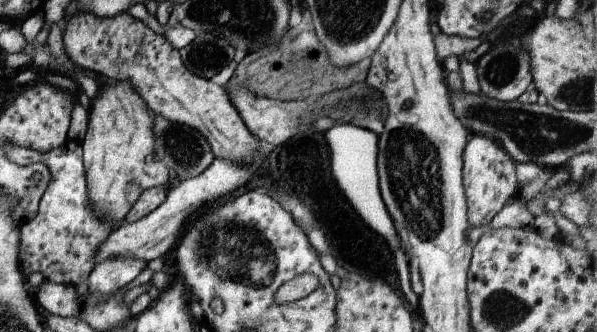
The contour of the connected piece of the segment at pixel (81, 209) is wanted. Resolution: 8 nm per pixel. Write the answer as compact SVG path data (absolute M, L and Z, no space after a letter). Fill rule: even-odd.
M69 139L40 159L49 167L52 177L41 197L38 213L21 225L18 263L26 279L41 272L45 281L77 287L87 282L99 247L114 228L94 214L89 202L81 141Z

